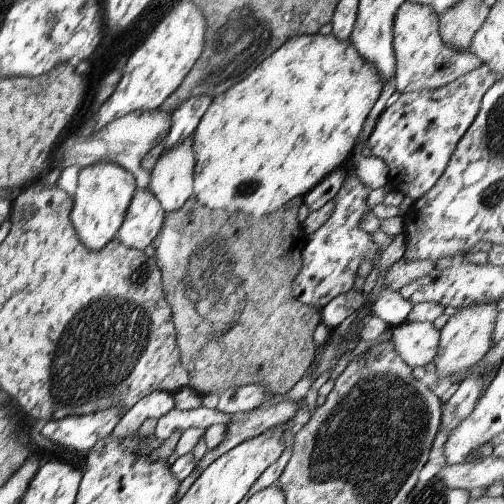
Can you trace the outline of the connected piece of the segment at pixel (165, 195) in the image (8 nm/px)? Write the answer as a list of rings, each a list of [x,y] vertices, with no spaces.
[[[194,132],[161,152],[150,171],[149,189],[166,213],[177,211],[193,194],[197,159]]]

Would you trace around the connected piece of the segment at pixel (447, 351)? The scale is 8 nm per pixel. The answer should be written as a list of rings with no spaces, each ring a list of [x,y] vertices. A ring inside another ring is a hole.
[[[476,303],[456,311],[440,331],[439,347],[433,362],[437,368],[436,375],[445,380],[457,372],[468,370],[473,364],[482,360],[493,346],[493,334],[498,316],[496,303]]]

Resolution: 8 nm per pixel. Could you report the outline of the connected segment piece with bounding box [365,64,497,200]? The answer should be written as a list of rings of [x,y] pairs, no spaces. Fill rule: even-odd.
[[[482,64],[477,69],[459,76],[454,82],[449,82],[437,89],[402,93],[394,104],[383,110],[365,145],[370,148],[372,155],[380,157],[388,165],[391,170],[388,182],[392,190],[418,200],[436,184],[436,181],[443,175],[452,153],[456,150],[458,141],[475,121],[484,93],[496,81],[497,74],[493,73],[489,66]]]

